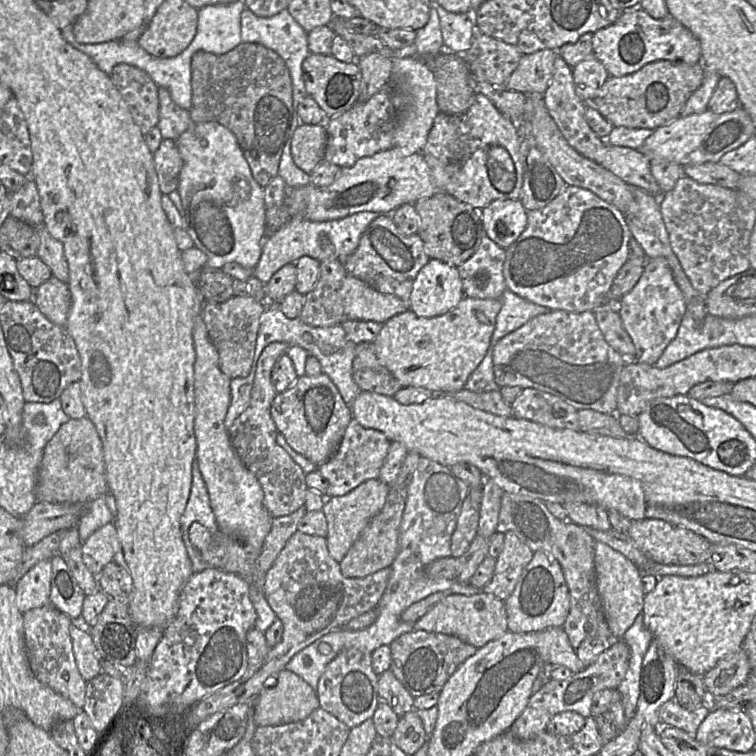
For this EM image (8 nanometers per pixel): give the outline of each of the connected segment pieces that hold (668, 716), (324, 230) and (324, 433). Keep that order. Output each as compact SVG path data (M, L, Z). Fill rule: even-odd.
M671 699L658 709L660 727L672 726L689 734L695 734L710 710L711 706L708 703L695 710L687 710L681 707L675 699Z
M364 211L341 219L320 222L310 221L303 216L294 216L264 239L260 259L252 269L253 277L266 284L281 267L295 263L302 256L309 256L319 262L339 260L344 264L357 249L366 228L379 215L377 212Z
M325 373L317 376L298 376L295 383L284 392L277 393L271 405L271 417L277 430L283 434L293 450L319 466L337 451L345 430L353 418L350 407L344 402L338 388Z

